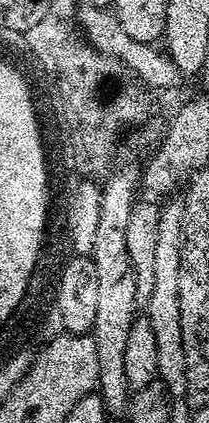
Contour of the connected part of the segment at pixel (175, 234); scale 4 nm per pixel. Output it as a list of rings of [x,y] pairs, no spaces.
[[[173,196],[162,203],[154,249],[153,290],[143,308],[144,317],[154,333],[158,379],[175,400],[184,396],[187,390],[185,378],[188,380],[189,376],[186,353],[183,352],[182,322],[179,320],[179,268],[184,242],[184,218],[182,197]]]

